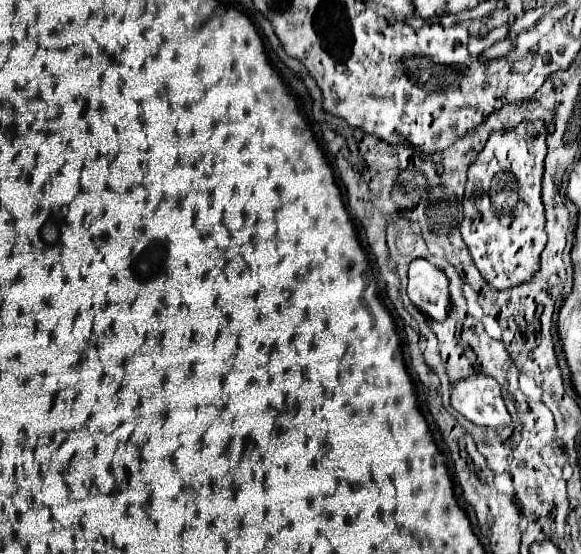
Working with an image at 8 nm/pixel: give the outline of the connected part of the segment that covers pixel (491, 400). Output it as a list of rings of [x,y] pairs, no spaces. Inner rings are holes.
[[[469,375],[451,387],[451,405],[471,423],[503,427],[511,421],[501,397],[499,383],[489,375]]]

